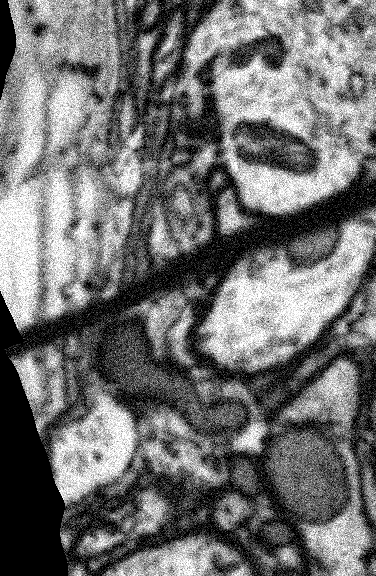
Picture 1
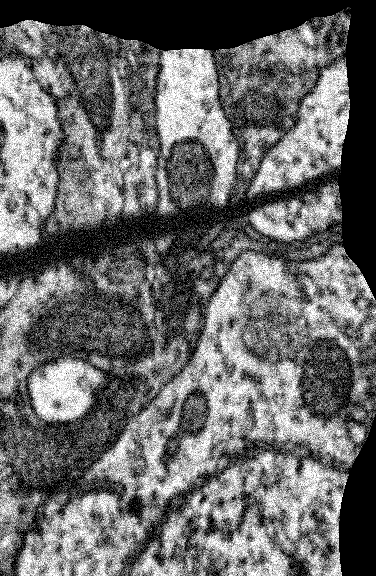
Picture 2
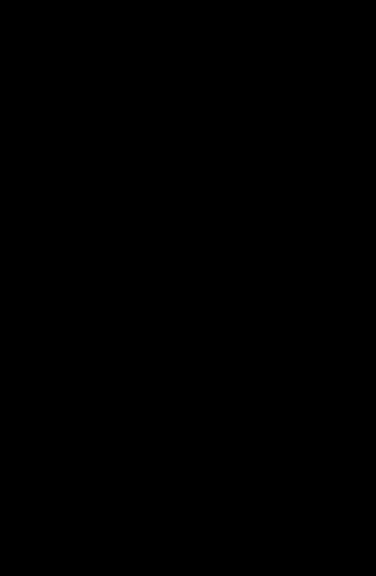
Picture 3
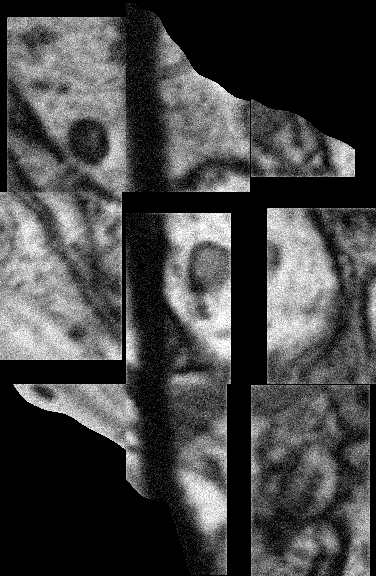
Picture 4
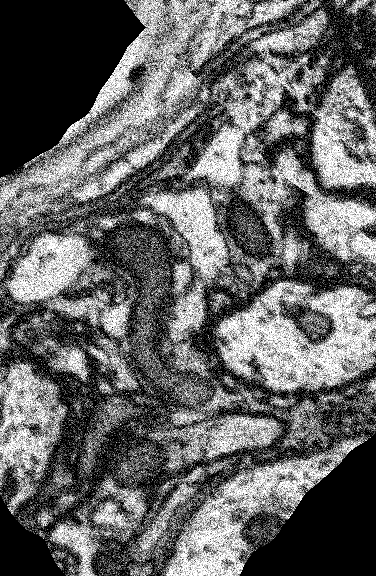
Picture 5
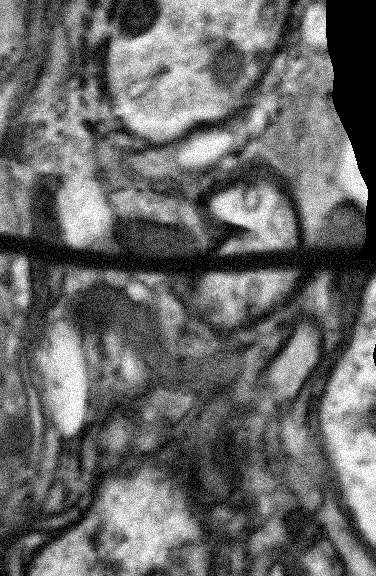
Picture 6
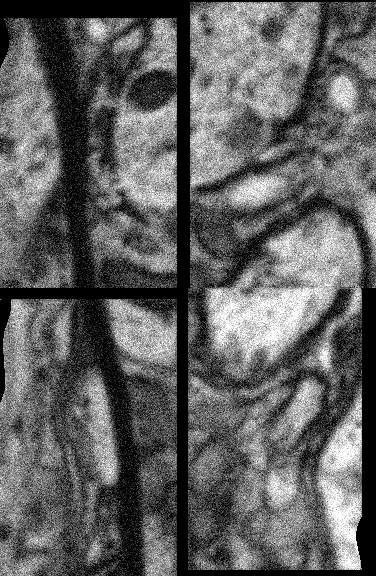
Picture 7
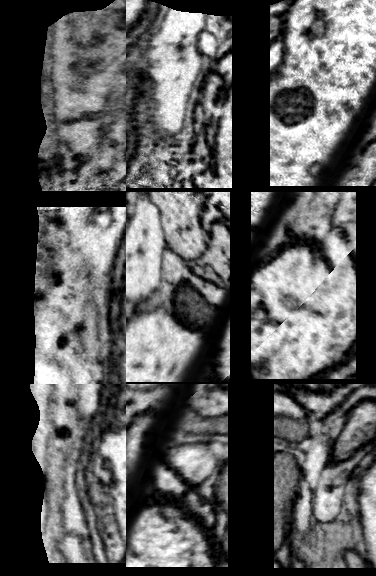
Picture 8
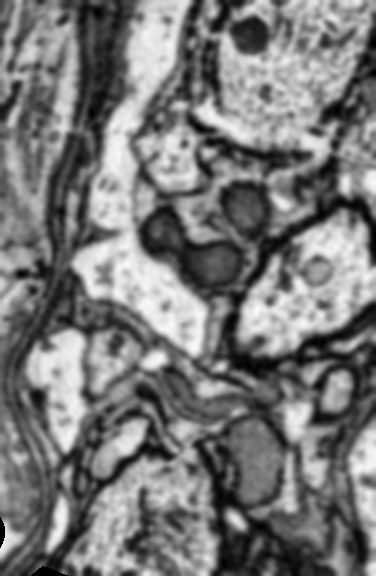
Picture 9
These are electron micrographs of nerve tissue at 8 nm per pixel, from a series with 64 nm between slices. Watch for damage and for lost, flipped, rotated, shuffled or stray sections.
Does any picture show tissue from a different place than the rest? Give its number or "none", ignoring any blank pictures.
2

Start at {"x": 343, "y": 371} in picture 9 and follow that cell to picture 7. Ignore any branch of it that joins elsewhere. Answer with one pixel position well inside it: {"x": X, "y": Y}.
{"x": 307, "y": 406}

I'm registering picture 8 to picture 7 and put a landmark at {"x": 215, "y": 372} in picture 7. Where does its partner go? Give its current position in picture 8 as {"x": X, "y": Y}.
{"x": 282, "y": 390}

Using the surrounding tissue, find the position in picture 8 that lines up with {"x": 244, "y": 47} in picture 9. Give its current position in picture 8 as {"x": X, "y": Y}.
{"x": 291, "y": 114}

